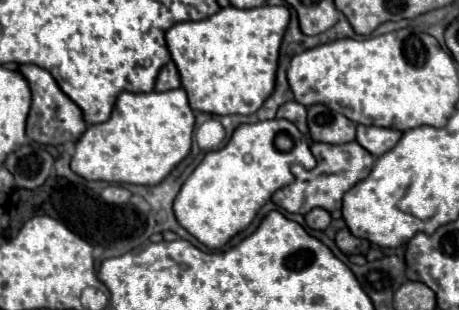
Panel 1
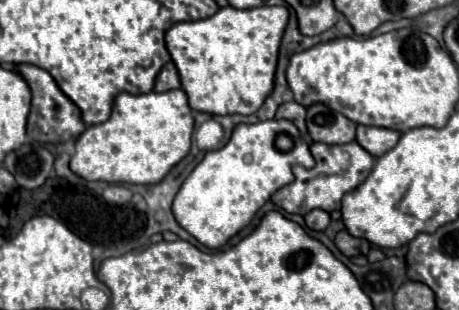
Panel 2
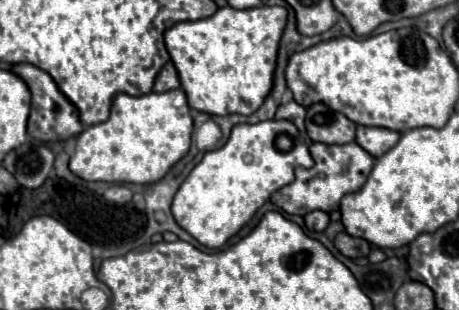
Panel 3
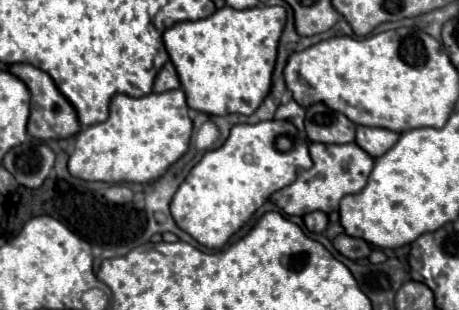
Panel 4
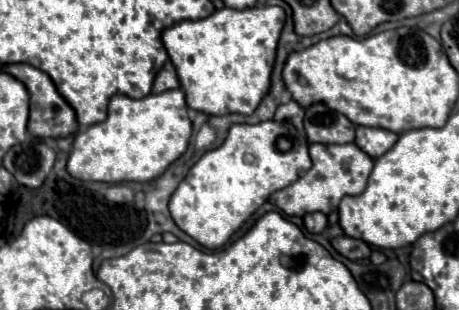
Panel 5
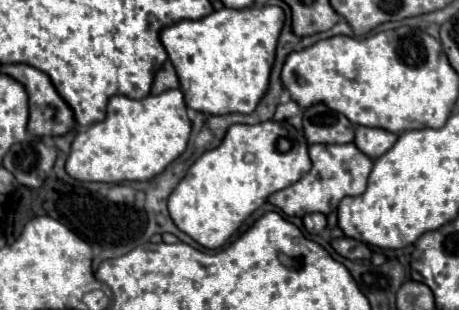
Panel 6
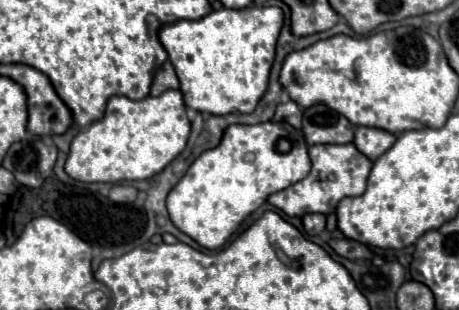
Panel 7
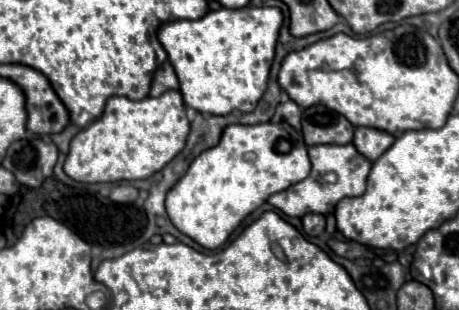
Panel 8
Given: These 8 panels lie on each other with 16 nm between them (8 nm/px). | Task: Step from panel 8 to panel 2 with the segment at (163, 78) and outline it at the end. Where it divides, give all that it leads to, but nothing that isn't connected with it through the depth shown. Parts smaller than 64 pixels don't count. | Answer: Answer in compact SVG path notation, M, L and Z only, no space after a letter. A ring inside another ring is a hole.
M168 62L160 70L160 74L156 76L154 90L156 92L166 92L166 90L174 90L174 88L180 88L180 78L178 78L178 70L176 70L174 62Z

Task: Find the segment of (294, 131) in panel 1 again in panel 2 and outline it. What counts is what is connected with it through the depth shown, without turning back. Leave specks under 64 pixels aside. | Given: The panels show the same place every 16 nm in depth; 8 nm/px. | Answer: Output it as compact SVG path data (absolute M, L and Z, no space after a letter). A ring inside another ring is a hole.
M290 120L238 124L230 140L222 148L206 152L202 162L180 186L172 204L176 222L206 248L224 246L254 218L258 208L276 190L292 184L294 166L314 166L308 146L306 136Z

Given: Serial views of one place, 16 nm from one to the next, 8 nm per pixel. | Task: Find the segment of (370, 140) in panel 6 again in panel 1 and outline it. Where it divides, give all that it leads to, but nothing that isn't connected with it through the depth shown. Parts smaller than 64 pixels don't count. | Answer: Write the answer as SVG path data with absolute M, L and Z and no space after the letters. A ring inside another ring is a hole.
M358 126L356 132L356 142L366 148L372 156L382 156L384 152L388 152L390 148L396 146L396 142L400 140L402 132L392 130L392 128L380 128L380 126Z

